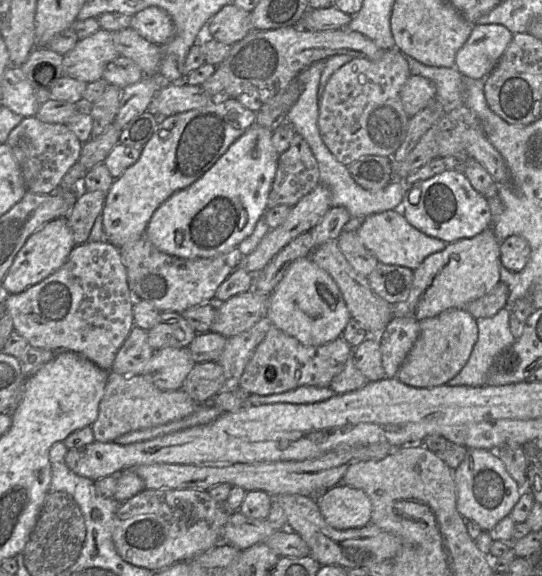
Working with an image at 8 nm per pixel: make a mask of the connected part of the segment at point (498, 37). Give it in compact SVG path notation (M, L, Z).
M475 24L455 58L455 67L473 79L488 77L511 42L513 33L501 24Z

